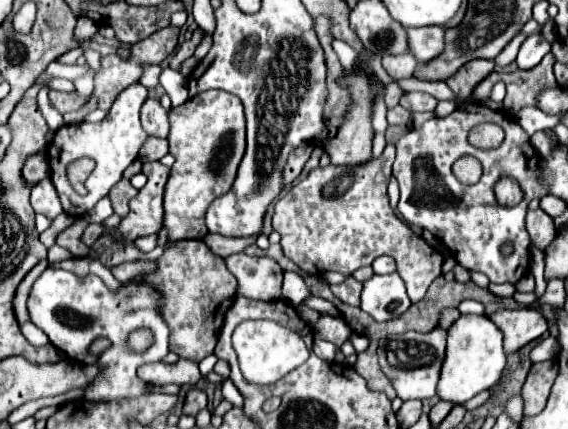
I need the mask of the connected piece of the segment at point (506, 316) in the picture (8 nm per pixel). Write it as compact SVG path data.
M515 309L515 311L495 311L489 319L503 331L505 353L515 353L527 343L539 339L547 333L545 317L535 309Z

